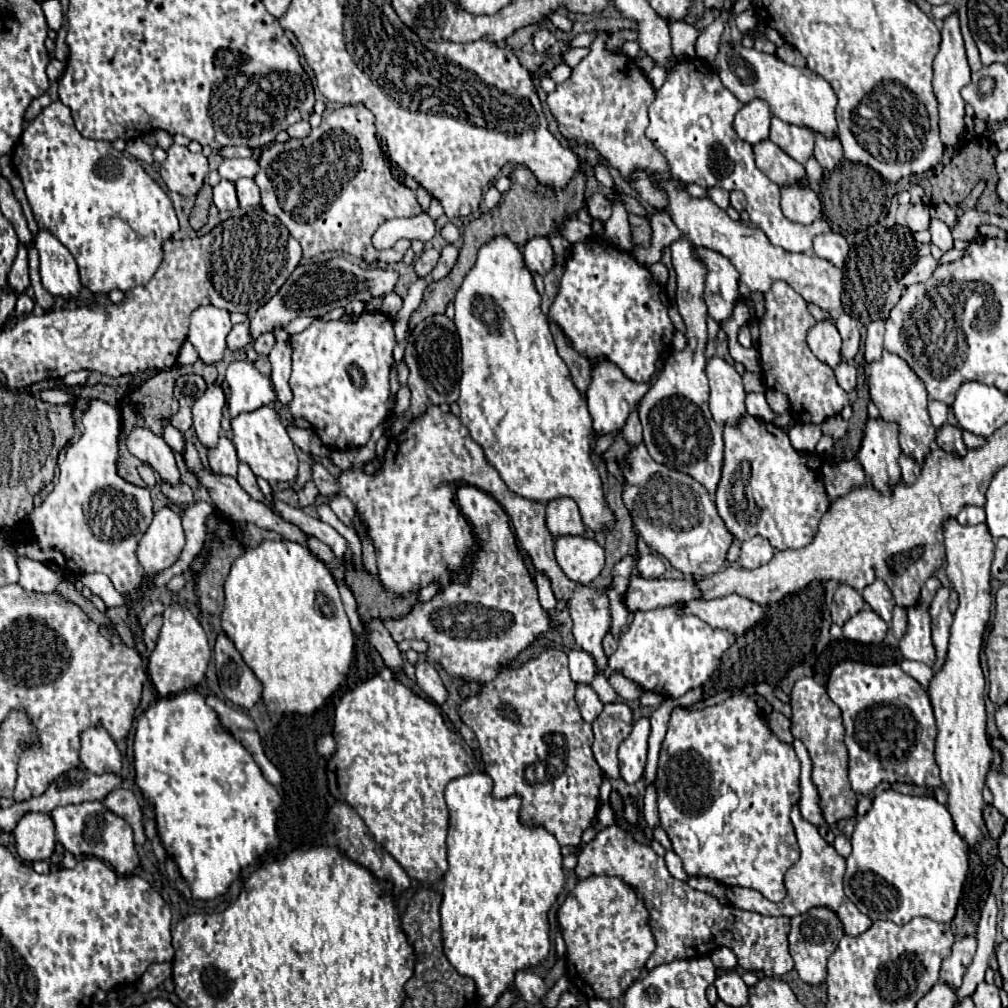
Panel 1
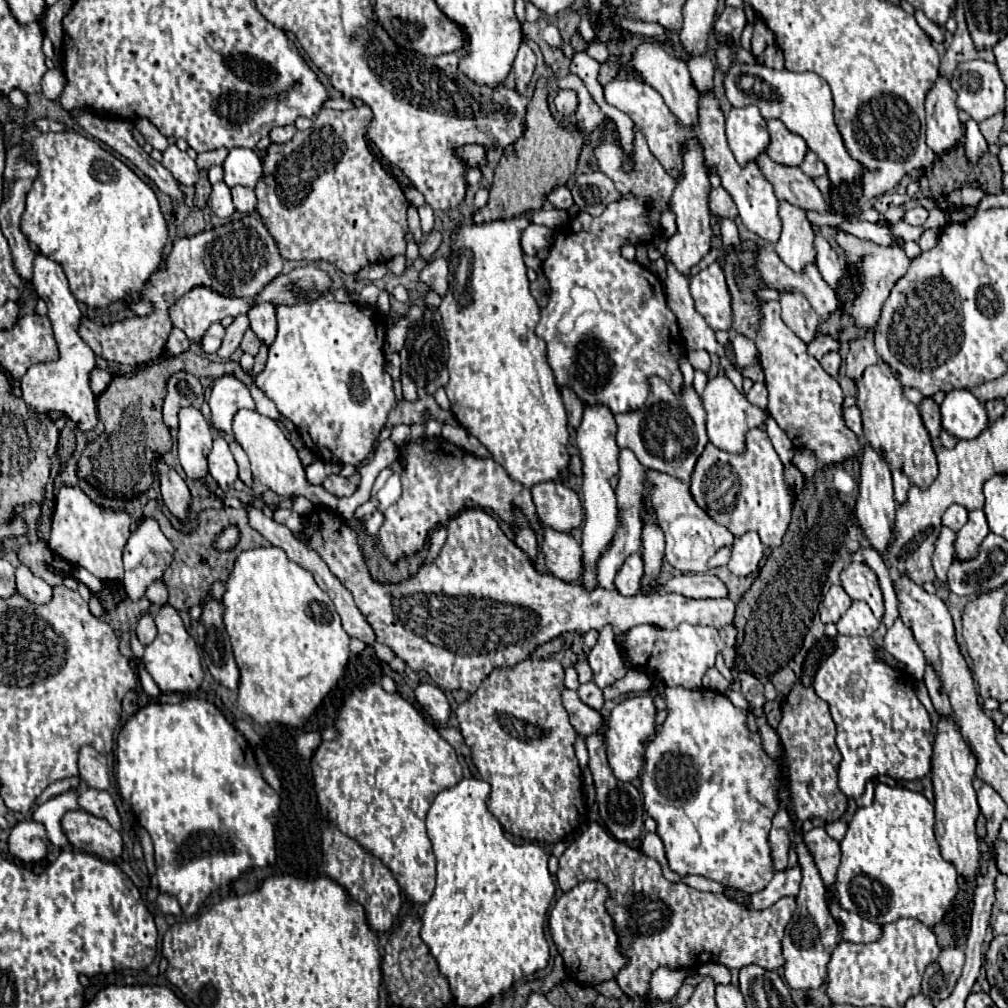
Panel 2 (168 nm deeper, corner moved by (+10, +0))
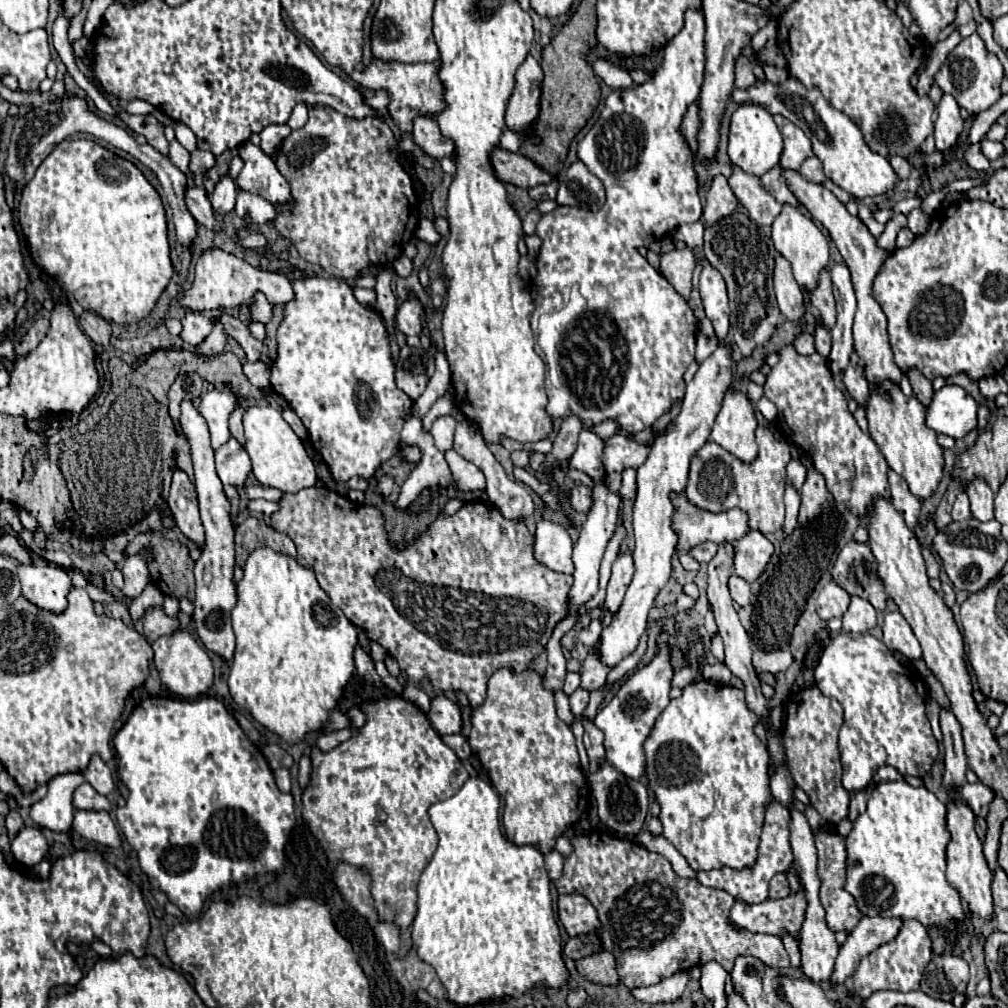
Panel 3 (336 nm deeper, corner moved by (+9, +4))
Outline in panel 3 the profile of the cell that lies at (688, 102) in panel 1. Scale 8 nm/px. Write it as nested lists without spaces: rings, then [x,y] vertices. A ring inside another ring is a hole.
[[[734,165],[734,173],[728,181],[738,201],[748,209],[748,215],[754,223],[758,225],[774,223],[774,219],[782,211],[782,205],[760,185],[760,179],[756,175],[748,175]]]

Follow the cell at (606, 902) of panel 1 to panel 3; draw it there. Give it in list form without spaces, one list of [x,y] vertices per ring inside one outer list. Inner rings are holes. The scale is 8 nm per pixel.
[[[582,895],[558,897],[558,919],[570,937],[598,931],[600,921],[592,903]]]

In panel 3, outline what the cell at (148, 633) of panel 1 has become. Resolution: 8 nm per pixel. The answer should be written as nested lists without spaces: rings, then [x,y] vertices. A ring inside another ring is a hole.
[[[154,607],[144,613],[142,629],[144,629],[144,635],[148,641],[156,641],[164,635],[176,633],[180,629],[180,621],[178,621],[178,617],[166,615],[160,607]]]

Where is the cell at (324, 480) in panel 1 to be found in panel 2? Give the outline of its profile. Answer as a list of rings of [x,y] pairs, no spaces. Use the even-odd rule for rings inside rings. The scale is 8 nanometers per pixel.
[[[329,475],[323,483],[321,483],[329,493],[337,495],[337,497],[347,497],[347,495],[353,495],[357,485],[353,485],[347,477],[341,477],[341,475]]]

